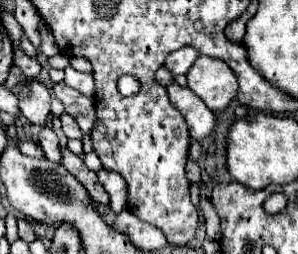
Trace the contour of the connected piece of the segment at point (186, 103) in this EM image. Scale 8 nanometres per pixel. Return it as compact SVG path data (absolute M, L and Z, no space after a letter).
M172 80L172 84L168 84L166 90L170 96L170 104L184 116L192 132L192 138L200 140L208 136L214 128L214 114L206 108L206 104L202 104L202 100L198 100L194 92L190 92L188 88L178 86L176 80Z

